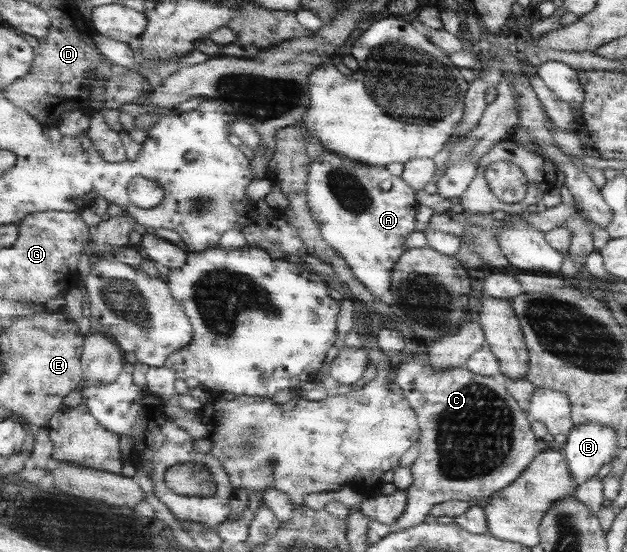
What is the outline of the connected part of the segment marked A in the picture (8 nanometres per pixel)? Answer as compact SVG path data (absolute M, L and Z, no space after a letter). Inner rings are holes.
M322 152L311 162L308 178L310 213L318 223L322 239L330 245L345 264L349 266L353 278L370 294L377 298L390 290L390 274L396 260L405 251L404 237L414 233L414 216L417 202L415 191L409 188L398 176L391 176L384 167L359 166L337 156Z

